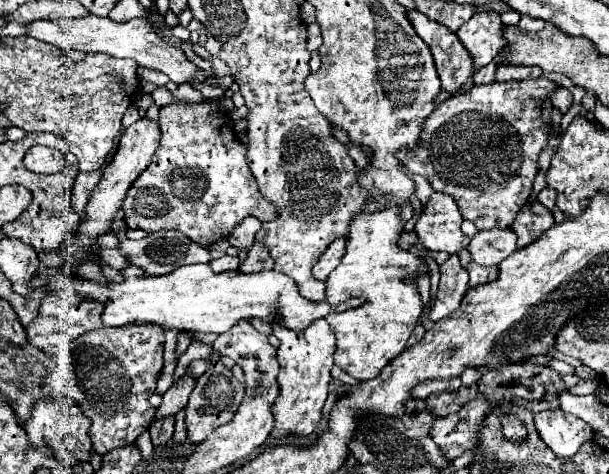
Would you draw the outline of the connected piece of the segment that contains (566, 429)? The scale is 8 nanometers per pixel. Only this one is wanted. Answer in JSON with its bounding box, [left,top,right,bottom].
[535,408,593,458]

